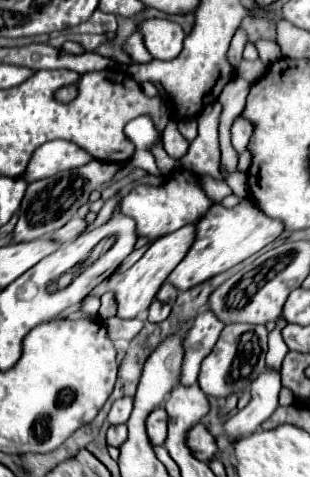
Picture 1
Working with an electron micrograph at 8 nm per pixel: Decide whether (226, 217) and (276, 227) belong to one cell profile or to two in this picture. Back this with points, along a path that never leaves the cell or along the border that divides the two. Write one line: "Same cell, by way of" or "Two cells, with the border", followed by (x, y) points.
Same cell, by way of (252, 223)

